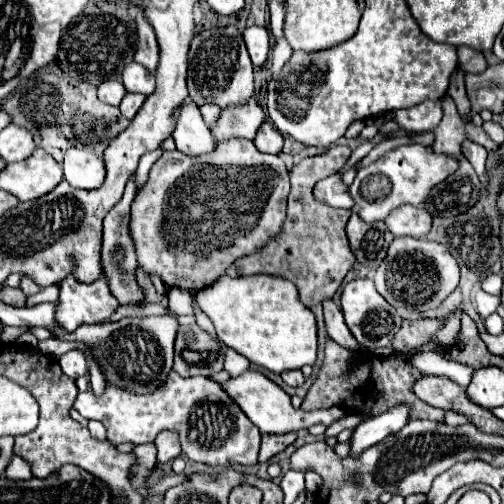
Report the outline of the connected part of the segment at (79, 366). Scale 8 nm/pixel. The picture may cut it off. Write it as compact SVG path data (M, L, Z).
M70 350L66 352L64 356L60 356L60 368L66 376L70 376L72 380L80 378L80 376L86 376L88 374L88 364L84 360L84 354L82 352L76 352L76 350Z

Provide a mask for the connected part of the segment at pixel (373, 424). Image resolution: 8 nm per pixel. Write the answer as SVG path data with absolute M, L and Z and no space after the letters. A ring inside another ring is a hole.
M400 404L380 416L360 422L350 436L350 456L358 458L366 448L382 442L390 434L396 434L402 426L406 426L408 412L410 408L406 404Z

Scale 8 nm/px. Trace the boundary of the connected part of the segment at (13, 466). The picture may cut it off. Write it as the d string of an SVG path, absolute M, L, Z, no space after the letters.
M12 456L10 464L6 468L6 478L10 478L10 480L30 480L32 478L30 462L24 460L22 456Z

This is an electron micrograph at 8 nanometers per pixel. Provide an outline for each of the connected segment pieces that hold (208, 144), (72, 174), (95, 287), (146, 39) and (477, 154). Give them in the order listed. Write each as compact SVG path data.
M192 100L184 102L178 108L172 138L180 152L192 154L192 156L212 152L212 148L216 144L216 138L212 136L210 128L206 126L206 122L200 114L200 108Z
M70 148L62 160L64 178L74 188L86 188L94 190L100 188L104 182L104 160L96 156L94 152Z
M66 276L56 286L60 288L56 322L64 324L68 332L74 332L80 324L108 320L120 306L108 288L106 276L92 284L84 284L72 276Z
M134 6L136 12L136 34L138 34L138 48L134 54L134 60L144 64L150 72L156 70L158 64L158 42L156 42L156 35L154 28L148 24L148 18L144 16L144 8Z
M464 140L462 144L462 154L468 158L468 162L474 166L476 174L482 176L486 170L484 170L484 164L486 164L486 148L480 148L480 144L472 144L470 140Z

